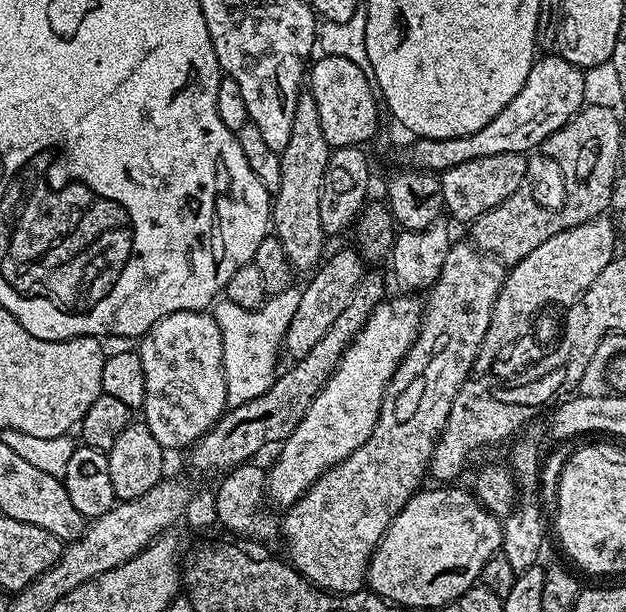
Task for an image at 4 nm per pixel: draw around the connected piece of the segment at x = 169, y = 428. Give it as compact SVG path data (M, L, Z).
M178 311L158 319L154 327L138 341L138 352L142 359L142 371L146 371L146 399L142 410L143 424L150 427L150 435L166 451L187 450L194 445L229 408L226 395L226 375L222 363L222 331L215 316L208 311Z

